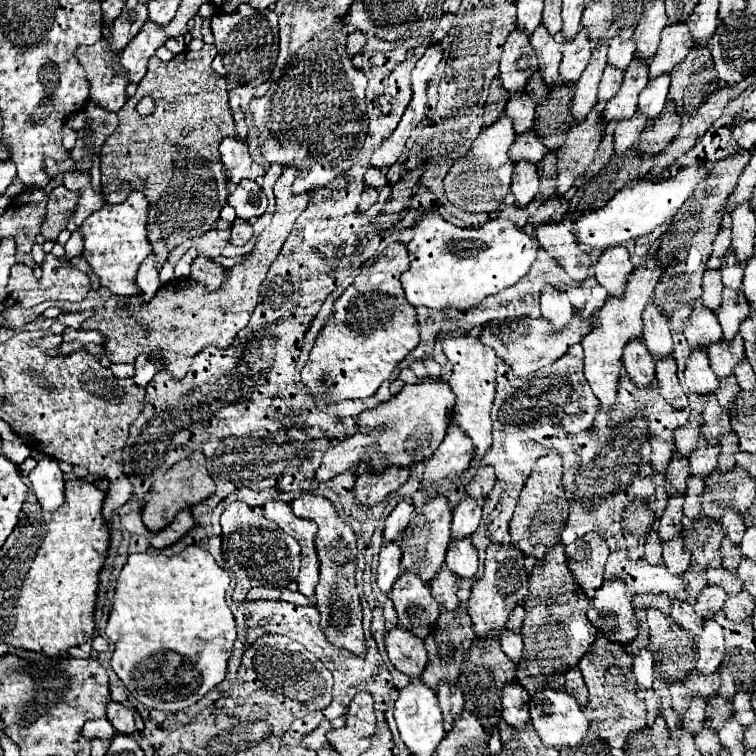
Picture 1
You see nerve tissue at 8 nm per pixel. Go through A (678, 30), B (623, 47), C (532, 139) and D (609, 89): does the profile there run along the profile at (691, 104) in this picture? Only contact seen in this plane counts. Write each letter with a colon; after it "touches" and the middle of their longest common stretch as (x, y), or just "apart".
A: touches (683, 58)
B: apart
C: apart
D: apart

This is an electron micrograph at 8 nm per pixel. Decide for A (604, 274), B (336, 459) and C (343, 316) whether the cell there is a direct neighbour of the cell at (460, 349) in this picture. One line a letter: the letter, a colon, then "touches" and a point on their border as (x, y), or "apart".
A: apart
B: touches (454, 400)
C: apart

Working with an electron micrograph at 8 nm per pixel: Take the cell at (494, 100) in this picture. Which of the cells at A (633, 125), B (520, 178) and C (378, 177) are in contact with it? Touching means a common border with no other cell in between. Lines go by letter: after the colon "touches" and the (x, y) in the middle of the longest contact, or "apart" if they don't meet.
A: apart
B: apart
C: apart

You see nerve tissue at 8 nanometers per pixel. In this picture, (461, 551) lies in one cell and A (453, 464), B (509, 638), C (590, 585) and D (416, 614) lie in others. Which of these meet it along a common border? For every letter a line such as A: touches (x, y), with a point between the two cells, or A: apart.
A: apart
B: apart
C: apart
D: apart

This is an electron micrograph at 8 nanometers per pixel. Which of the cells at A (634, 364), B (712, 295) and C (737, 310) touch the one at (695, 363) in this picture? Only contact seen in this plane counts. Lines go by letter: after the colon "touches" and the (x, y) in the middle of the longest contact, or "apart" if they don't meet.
A: apart
B: apart
C: apart

